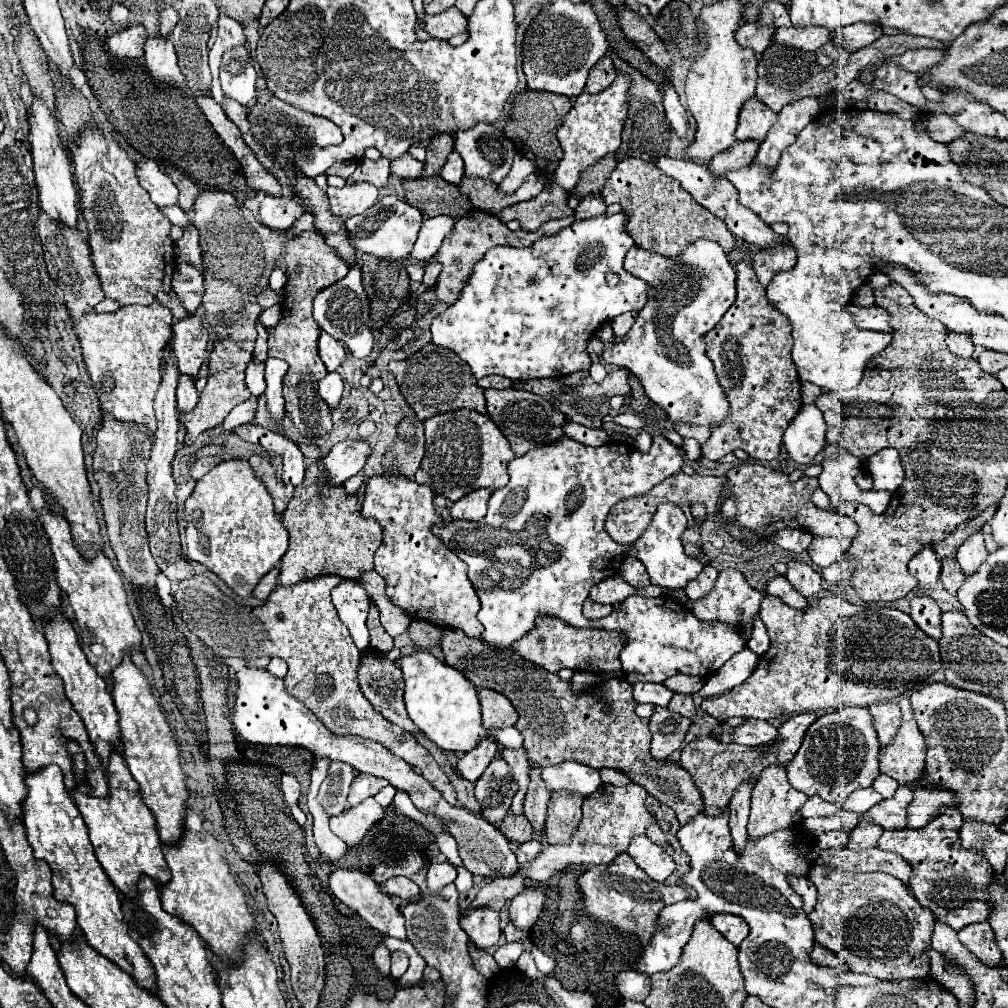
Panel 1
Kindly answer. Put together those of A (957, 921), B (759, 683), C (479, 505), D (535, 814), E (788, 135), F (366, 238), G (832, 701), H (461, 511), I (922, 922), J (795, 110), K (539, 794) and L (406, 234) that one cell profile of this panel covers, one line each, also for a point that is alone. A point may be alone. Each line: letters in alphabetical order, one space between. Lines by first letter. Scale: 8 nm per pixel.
A
B G
C H
D K
E J
F L
I

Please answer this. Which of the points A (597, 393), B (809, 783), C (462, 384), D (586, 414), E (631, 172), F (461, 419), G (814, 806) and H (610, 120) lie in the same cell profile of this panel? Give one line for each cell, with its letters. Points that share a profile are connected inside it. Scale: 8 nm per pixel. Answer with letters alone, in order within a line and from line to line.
A D
B
C
E
F
G
H

